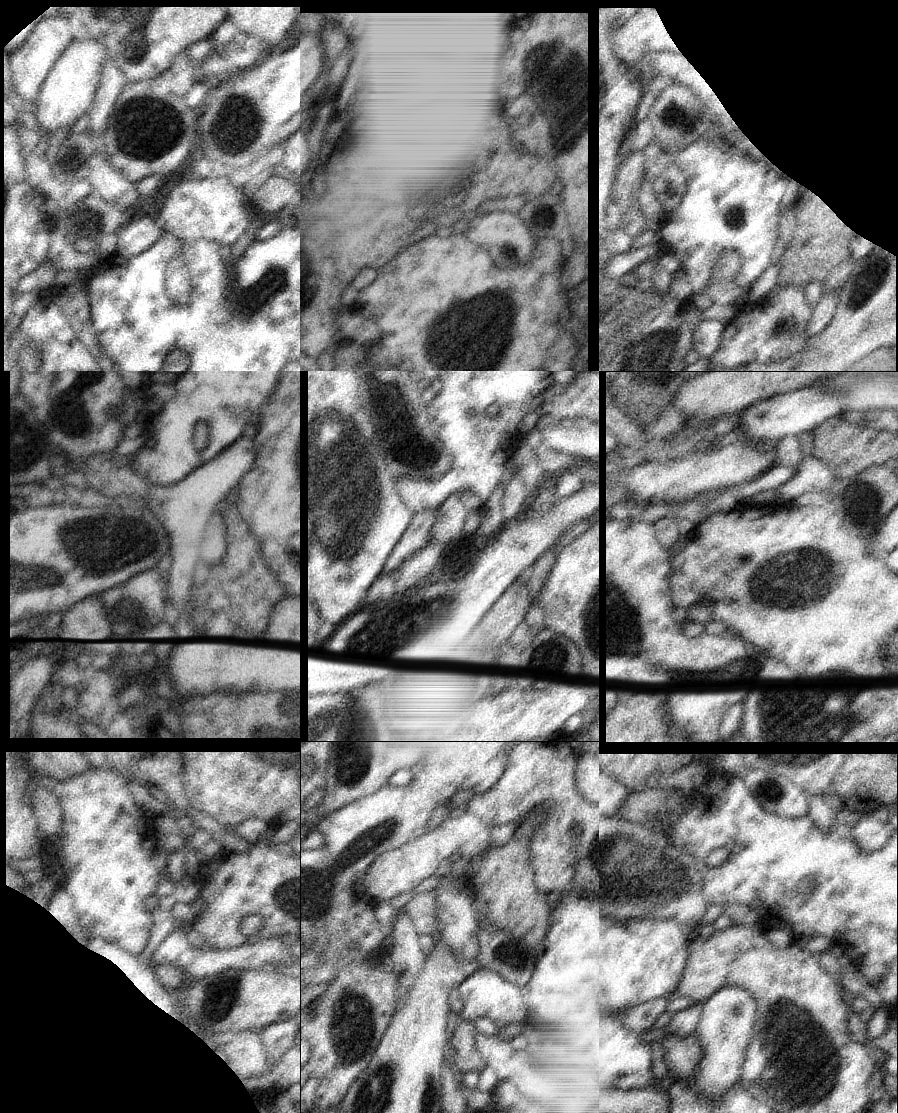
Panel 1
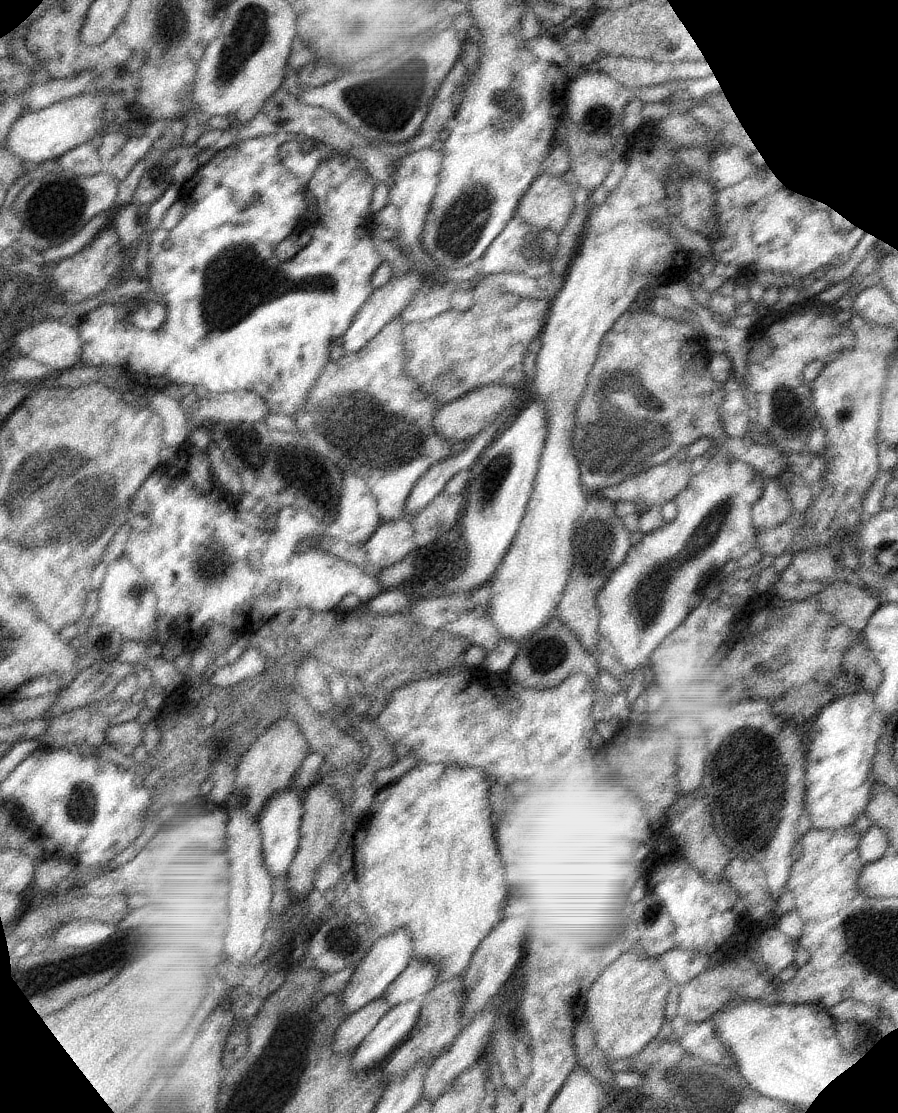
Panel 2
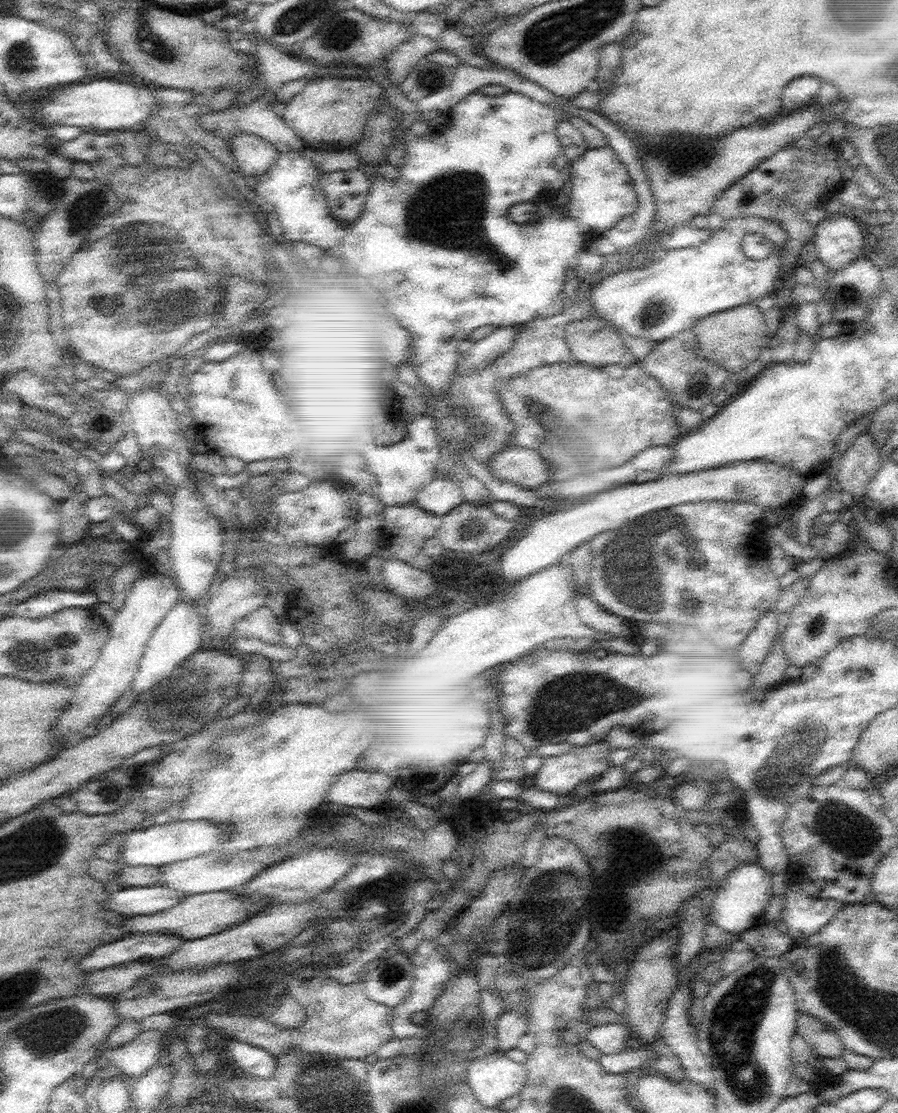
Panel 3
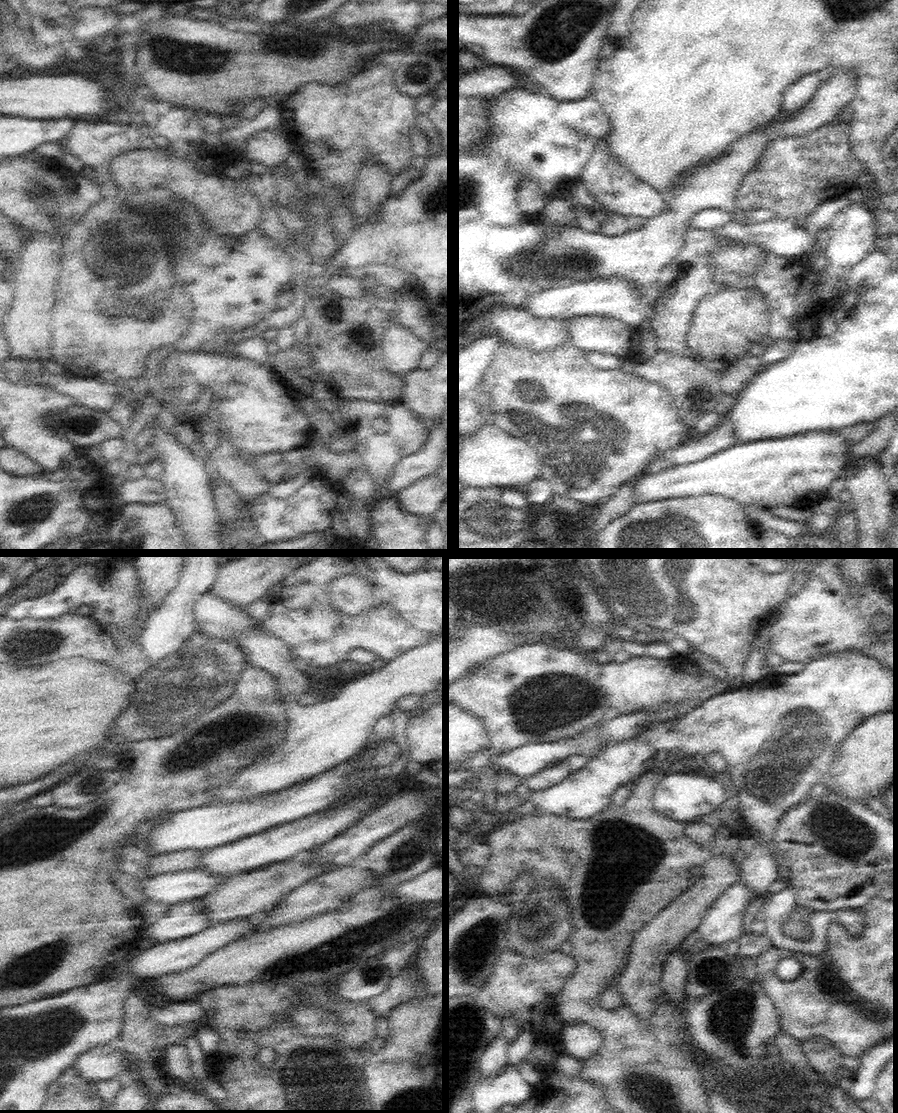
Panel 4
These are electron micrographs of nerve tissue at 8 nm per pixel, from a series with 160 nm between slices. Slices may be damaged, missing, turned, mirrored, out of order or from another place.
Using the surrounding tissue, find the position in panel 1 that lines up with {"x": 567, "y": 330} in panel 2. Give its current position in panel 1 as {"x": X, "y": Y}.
{"x": 221, "y": 653}

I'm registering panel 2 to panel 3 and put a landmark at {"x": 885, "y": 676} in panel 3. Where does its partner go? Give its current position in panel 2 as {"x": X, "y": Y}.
{"x": 865, "y": 390}

